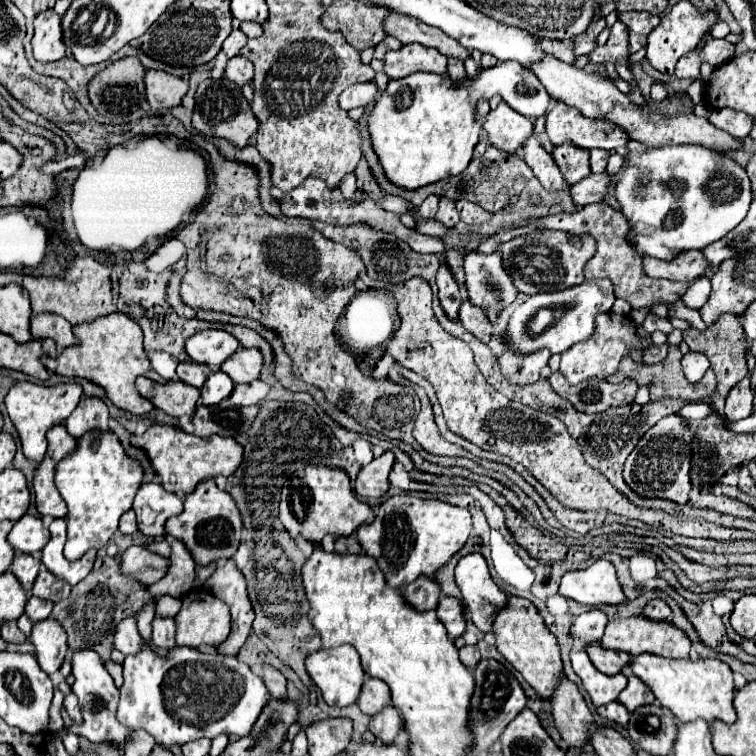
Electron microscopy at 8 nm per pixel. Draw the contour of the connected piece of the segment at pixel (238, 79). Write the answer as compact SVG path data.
M240 55L232 57L228 61L228 65L226 65L226 71L224 71L224 77L230 79L230 81L234 81L240 87L244 83L248 83L252 79L252 75L254 75L254 65L248 59L240 57Z

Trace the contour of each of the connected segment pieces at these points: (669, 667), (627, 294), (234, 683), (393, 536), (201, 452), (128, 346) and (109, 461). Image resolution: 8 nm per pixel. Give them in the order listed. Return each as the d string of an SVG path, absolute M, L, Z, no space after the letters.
M642 653L640 657L634 657L630 671L636 677L640 677L644 685L650 687L656 701L662 707L670 709L680 723L688 723L698 717L702 717L708 725L712 725L714 721L722 721L728 725L736 721L736 711L732 705L734 699L732 671L726 663L718 659L668 661L664 657L652 657L650 653Z
M592 203L572 215L558 213L558 215L542 217L542 219L528 219L528 221L522 221L520 227L528 225L528 223L538 223L544 229L560 229L560 231L574 233L574 235L592 235L596 241L596 253L586 263L586 269L584 269L586 279L602 279L602 277L610 279L614 285L614 295L628 301L632 305L632 309L652 307L658 303L674 303L690 287L690 283L672 283L672 281L648 277L642 267L642 257L636 257L636 251L632 249L632 245L626 239L628 221L624 221L624 217L620 217L618 209L612 209L606 203Z
M148 643L136 657L124 661L118 721L130 729L148 731L158 745L184 745L216 735L246 737L266 707L268 689L252 669L236 657L206 655L192 647L174 647L168 657L158 657Z
M396 495L378 507L376 519L370 525L362 525L356 531L356 537L364 553L378 561L386 583L394 589L404 589L420 575L434 577L436 571L464 547L470 531L472 519L470 513L462 507L454 507L438 499Z
M150 425L144 435L130 439L132 447L144 449L154 473L162 479L162 487L170 493L192 493L196 485L204 479L214 479L218 475L232 475L242 463L242 447L232 437L212 437L204 441L196 435L188 435L180 429L168 425Z
M112 313L108 317L100 317L100 319L92 321L92 325L74 327L74 333L80 339L80 345L76 345L72 349L64 349L60 353L60 357L56 357L56 359L44 357L42 365L56 375L82 377L82 379L88 379L88 381L100 385L106 391L106 397L118 409L124 409L132 415L150 413L154 409L154 405L138 393L134 381L140 375L148 377L152 381L158 381L158 383L164 383L164 379L150 367L148 355L142 347L142 329L136 323L132 323L130 317L124 317L122 313Z
M90 431L77 440L74 453L56 469L56 487L68 507L68 539L64 547L68 561L78 561L88 549L102 549L110 541L120 515L132 507L140 483L142 467L124 453L114 433Z

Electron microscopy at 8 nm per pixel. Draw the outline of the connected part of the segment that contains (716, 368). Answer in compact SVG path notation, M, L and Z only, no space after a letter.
M724 315L720 317L720 321L716 321L716 325L708 327L704 333L696 331L694 327L684 331L684 343L690 347L690 351L702 353L708 357L710 361L710 369L716 373L716 391L722 399L726 399L728 391L748 375L748 367L746 367L746 337L744 337L744 329L738 321L736 315Z

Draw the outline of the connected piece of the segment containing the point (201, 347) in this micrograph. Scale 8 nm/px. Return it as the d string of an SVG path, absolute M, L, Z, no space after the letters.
M214 329L214 331L200 331L192 335L186 341L186 353L194 363L204 363L208 367L218 367L222 361L226 361L240 343L226 331Z

